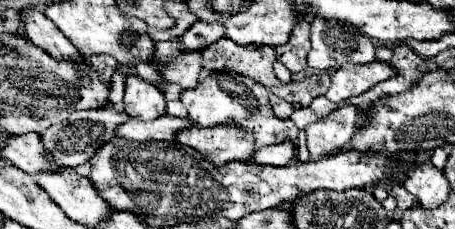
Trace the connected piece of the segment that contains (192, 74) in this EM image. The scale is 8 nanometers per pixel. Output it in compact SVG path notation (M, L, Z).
M167 40L167 42L155 42L155 64L159 72L167 78L167 82L177 82L183 88L191 88L197 84L197 74L201 70L199 52L183 54L179 50L181 40Z

